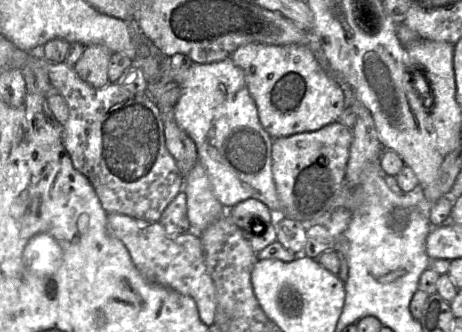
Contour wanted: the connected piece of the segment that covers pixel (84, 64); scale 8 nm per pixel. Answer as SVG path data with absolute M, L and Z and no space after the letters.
M102 44L85 46L81 57L73 65L78 76L95 88L105 86L108 80L108 66L112 52Z

